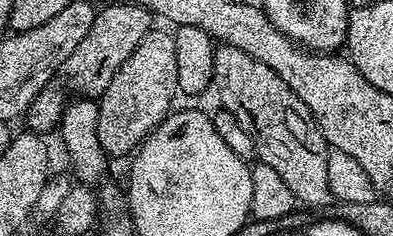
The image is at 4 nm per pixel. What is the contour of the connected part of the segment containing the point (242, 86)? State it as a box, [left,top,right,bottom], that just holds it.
[212,45,334,208]

